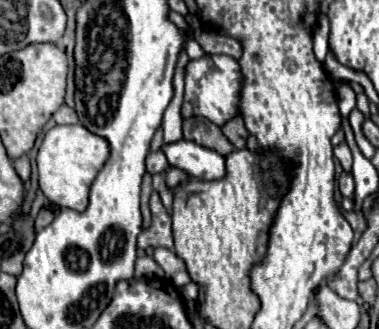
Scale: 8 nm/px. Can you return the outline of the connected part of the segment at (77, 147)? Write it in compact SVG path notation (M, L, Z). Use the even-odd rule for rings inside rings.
M82 124L54 126L46 132L42 146L38 150L38 172L40 172L40 190L44 196L58 208L72 208L84 212L88 206L90 186L110 156L108 142L102 136L88 132Z

